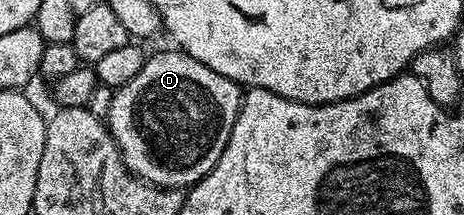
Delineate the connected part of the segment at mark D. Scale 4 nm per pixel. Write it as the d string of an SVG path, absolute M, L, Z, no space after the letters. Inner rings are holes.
M178 48L151 54L147 63L129 80L129 84L118 87L113 104L106 116L107 129L115 137L116 144L130 174L148 182L151 186L162 186L165 190L183 190L195 185L217 164L227 143L229 132L239 115L241 87L239 83L205 68L193 56Z

